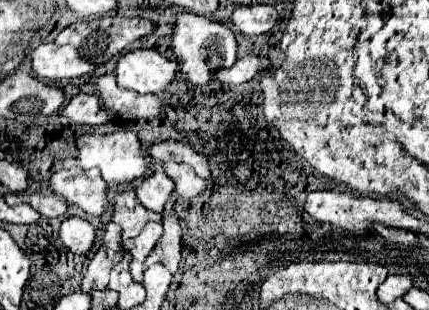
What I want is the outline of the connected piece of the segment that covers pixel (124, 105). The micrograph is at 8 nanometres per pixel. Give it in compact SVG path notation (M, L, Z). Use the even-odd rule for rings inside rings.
M110 73L96 79L96 89L102 97L104 107L124 121L160 117L166 107L166 103L158 95L138 95L130 89L120 89L116 85L116 77Z

